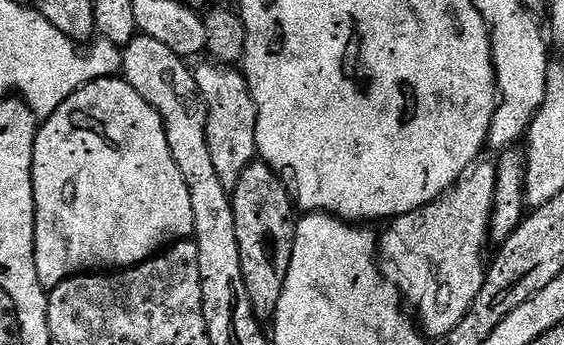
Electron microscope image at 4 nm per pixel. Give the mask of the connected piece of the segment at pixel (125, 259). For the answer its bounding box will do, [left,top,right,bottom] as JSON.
[32,77,194,288]

